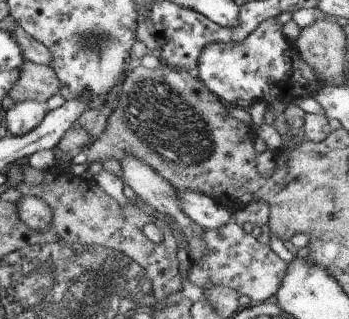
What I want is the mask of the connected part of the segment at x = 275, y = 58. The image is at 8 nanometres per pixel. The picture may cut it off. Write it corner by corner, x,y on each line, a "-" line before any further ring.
268,18
262,20
242,42
205,45
198,56
194,76
204,84
210,93
213,93
227,106
236,106
236,101
249,101
250,103
260,101
270,105
274,100
278,100
280,103
288,104
292,99
312,97
324,83
322,83
321,77
319,81
318,74
300,59
295,46
284,37
281,29
282,25
276,18

